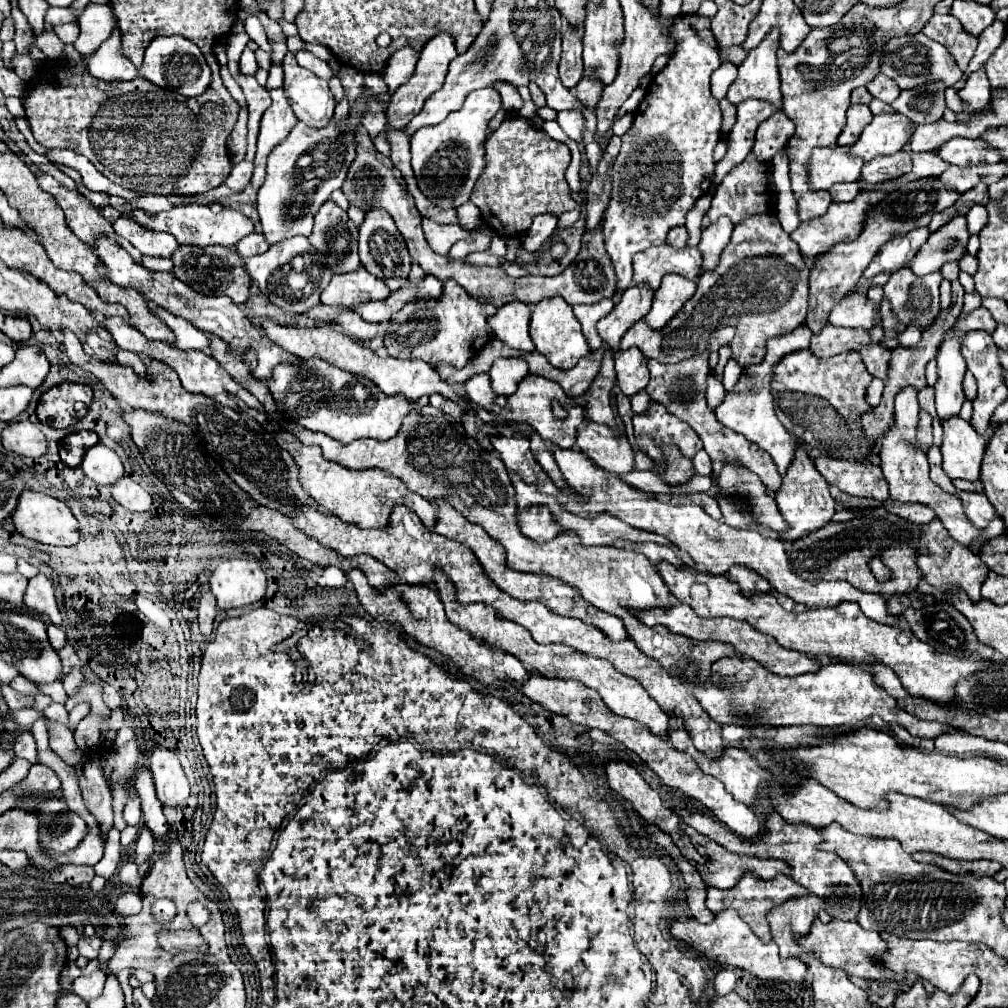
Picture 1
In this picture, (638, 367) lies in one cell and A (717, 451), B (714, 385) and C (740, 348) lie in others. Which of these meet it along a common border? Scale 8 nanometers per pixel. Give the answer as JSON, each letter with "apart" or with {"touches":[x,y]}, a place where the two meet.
{"A":{"touches":[649,373]},"B":"apart","C":{"touches":[643,353]}}

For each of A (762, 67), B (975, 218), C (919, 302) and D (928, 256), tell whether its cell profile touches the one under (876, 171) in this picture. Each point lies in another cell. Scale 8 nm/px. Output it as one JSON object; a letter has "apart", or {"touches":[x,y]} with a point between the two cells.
{"A":"apart","B":"apart","C":"apart","D":"apart"}

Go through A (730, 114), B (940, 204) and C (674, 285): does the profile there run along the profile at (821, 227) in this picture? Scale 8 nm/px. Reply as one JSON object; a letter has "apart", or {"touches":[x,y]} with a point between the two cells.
{"A":"apart","B":{"touches":[863,225]},"C":"apart"}

